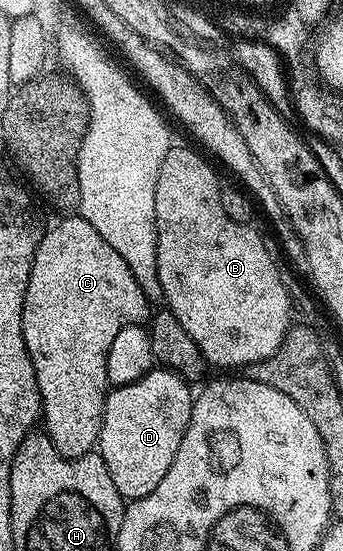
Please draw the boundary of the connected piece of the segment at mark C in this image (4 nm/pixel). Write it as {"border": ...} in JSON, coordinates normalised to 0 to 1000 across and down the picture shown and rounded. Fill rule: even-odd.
{"border":[[[219,390],[184,397],[190,401],[169,403],[152,417],[143,414],[111,441],[99,477],[87,485],[87,514],[76,521],[64,608],[111,688],[125,784],[140,788],[175,824],[213,831],[283,813],[303,733],[321,711],[309,670],[321,626],[362,593],[417,592],[434,581],[437,548],[414,521],[402,521],[391,499],[379,499],[379,485],[367,485],[356,463],[344,463],[344,456],[332,456],[332,448],[321,448],[274,412],[262,412],[262,405]]]}

